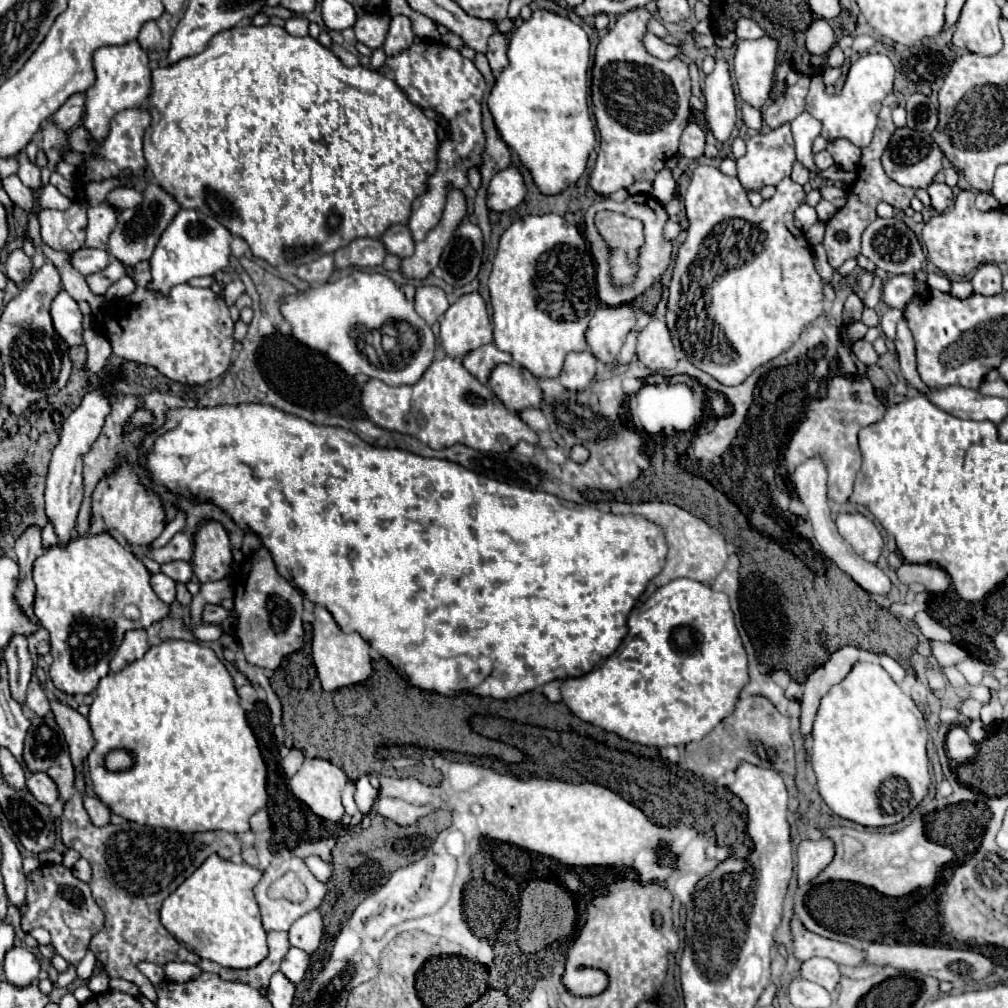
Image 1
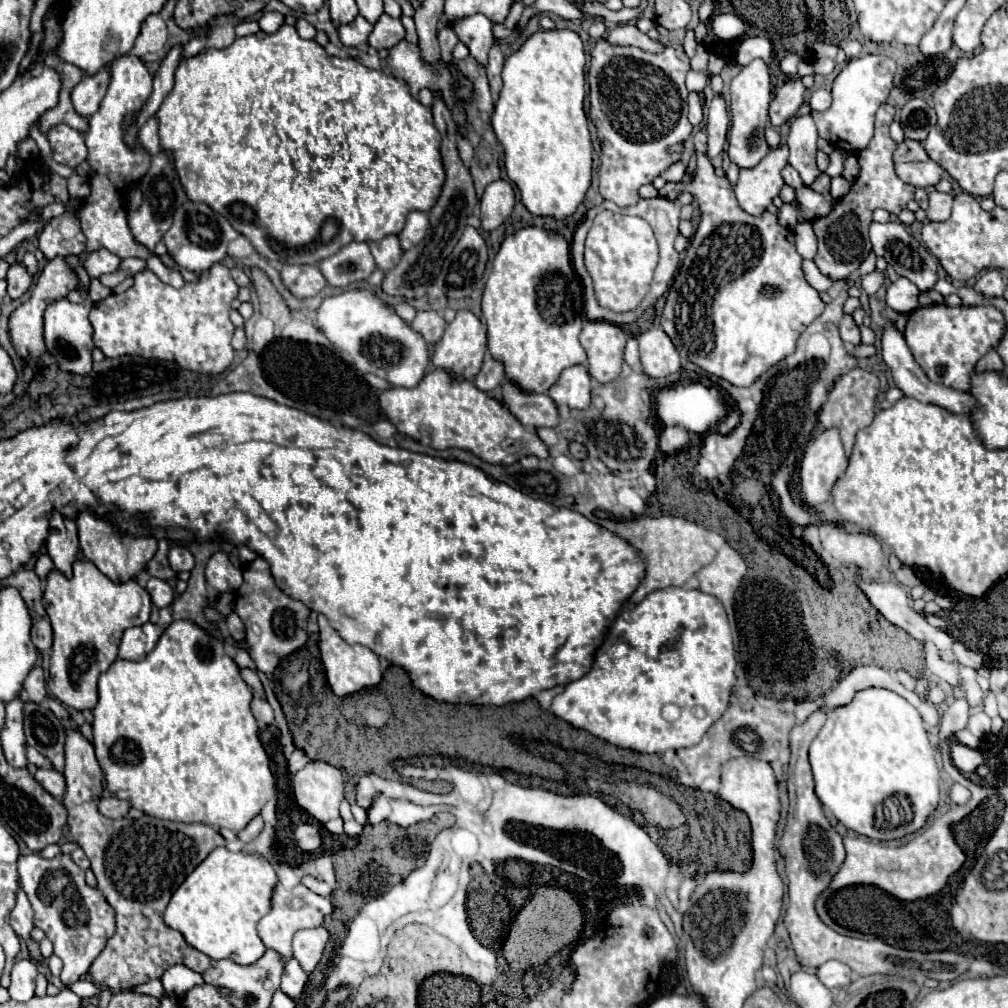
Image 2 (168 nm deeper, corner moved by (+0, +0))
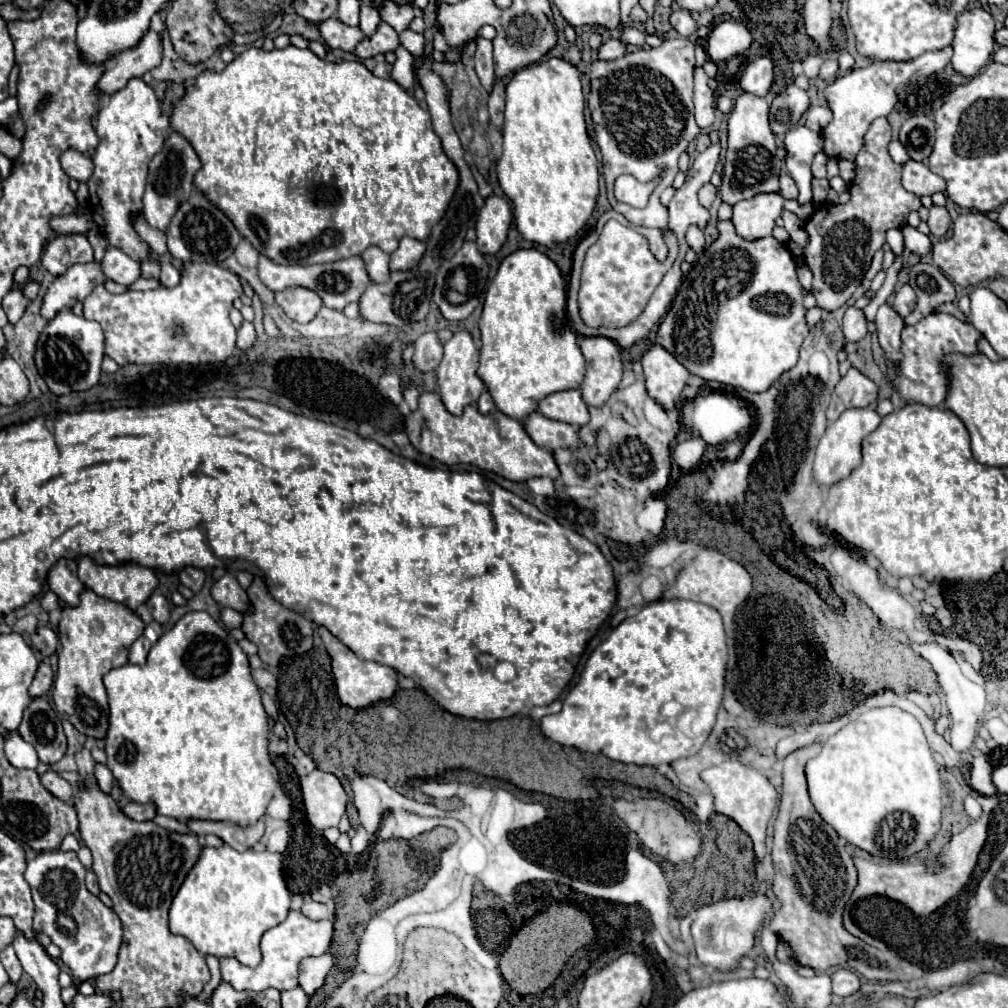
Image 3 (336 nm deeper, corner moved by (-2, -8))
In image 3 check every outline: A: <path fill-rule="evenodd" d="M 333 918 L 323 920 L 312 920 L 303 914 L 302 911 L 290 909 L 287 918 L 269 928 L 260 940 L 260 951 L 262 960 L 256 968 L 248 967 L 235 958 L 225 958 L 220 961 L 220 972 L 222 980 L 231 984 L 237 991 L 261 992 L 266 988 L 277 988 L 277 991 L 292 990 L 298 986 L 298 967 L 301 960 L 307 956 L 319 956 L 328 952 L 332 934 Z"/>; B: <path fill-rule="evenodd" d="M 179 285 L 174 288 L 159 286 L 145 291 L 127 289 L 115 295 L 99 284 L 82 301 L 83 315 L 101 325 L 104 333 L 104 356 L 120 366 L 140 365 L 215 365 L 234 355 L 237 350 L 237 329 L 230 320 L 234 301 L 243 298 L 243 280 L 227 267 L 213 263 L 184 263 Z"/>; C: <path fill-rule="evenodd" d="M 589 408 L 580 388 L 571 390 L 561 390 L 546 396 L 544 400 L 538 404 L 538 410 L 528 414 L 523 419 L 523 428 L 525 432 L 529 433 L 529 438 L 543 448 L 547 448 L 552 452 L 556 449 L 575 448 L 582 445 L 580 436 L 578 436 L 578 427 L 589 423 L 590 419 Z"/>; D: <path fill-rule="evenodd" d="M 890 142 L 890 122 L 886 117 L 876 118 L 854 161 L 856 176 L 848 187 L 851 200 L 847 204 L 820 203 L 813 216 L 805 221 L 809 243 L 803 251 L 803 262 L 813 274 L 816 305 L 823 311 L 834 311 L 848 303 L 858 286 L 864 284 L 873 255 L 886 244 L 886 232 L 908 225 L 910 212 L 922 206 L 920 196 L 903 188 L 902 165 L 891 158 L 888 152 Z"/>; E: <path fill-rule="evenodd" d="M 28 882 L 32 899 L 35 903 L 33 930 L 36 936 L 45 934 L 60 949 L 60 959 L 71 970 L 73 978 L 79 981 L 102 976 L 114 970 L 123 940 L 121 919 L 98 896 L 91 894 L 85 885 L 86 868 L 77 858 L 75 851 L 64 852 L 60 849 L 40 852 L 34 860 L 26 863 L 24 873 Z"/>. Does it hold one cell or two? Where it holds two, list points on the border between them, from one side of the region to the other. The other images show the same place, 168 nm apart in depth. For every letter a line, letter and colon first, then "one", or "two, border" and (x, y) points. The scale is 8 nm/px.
A: one
B: one
C: two, border (537, 410), (547, 417), (570, 423), (576, 428)
D: one
E: one

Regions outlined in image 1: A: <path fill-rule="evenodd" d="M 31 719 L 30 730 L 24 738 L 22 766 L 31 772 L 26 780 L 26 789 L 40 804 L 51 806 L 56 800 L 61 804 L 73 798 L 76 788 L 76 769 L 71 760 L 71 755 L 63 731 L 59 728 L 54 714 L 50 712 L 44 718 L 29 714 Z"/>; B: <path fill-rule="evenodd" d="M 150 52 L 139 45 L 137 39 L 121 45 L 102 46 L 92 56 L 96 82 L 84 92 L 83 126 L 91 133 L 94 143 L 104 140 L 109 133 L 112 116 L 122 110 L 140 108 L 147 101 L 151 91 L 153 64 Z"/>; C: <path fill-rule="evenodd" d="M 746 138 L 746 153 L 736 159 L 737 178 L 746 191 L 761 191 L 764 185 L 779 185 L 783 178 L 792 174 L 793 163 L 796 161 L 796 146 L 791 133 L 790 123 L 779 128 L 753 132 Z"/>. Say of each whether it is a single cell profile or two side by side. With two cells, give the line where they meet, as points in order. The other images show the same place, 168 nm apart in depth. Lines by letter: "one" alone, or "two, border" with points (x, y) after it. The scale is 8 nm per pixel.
A: two, border (31, 774), (37, 771), (45, 773), (55, 784), (58, 791), (58, 799)
B: one
C: one

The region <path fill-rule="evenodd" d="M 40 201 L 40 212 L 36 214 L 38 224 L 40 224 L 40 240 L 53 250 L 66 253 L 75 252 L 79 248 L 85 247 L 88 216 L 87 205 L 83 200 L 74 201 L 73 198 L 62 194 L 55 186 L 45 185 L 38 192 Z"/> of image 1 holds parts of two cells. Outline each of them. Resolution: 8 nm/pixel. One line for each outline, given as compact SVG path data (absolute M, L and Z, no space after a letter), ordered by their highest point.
M45 185L38 192L40 208L50 208L56 210L67 210L74 204L73 198L62 194L55 186Z
M79 200L74 201L74 204L67 210L41 209L36 214L38 224L40 224L40 240L43 240L45 245L53 248L53 250L63 250L66 253L75 252L75 250L85 247L85 228L88 223L86 207L87 205L84 204L83 200Z

